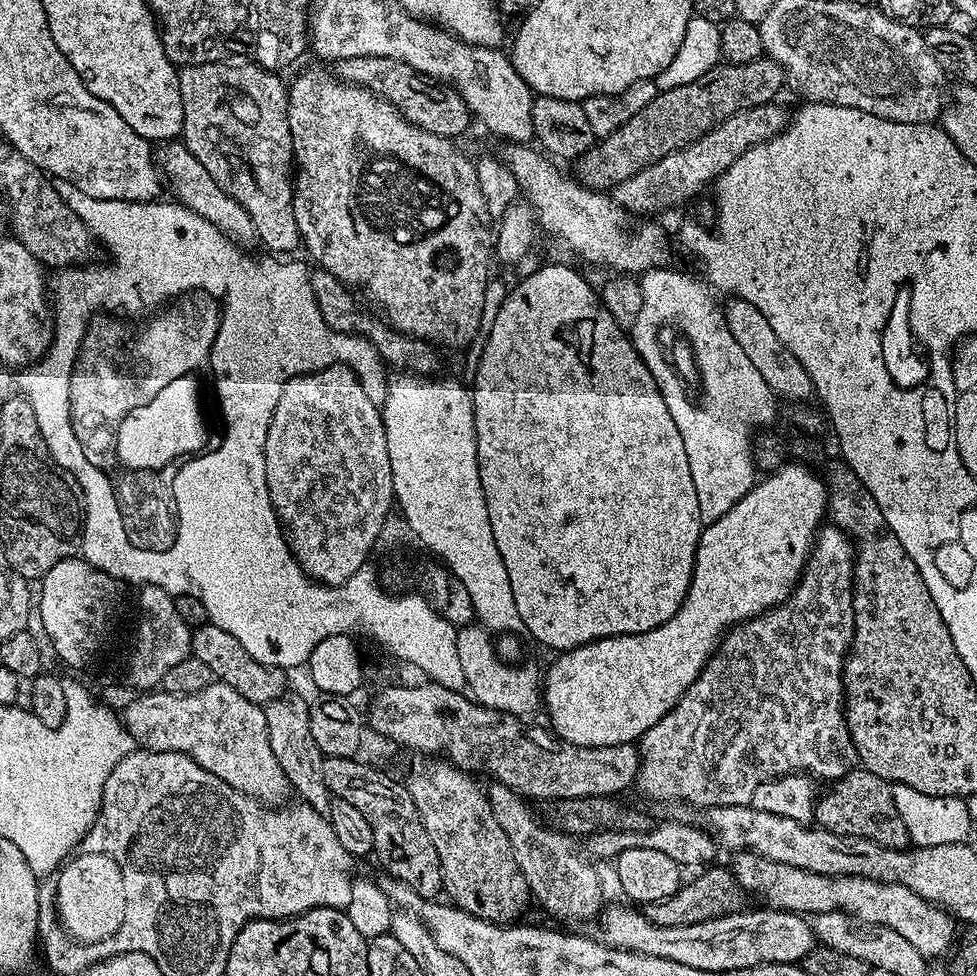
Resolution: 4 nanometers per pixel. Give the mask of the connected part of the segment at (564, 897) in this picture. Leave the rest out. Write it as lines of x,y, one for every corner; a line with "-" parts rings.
492,782
492,785
487,785
486,791
494,818
498,818
502,830
506,830
510,838
514,862
518,862
518,870
522,870
526,878
531,899
535,903
537,900
556,920
565,920
568,924
595,921
605,907
606,899
600,889
600,876
595,866
587,864
583,854
576,849
577,841
565,832
551,828
538,818
537,813
535,816
533,805
505,784

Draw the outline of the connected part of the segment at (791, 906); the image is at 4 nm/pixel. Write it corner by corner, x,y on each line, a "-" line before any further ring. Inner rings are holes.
740,850
733,856
736,857
733,858
732,864
730,863
730,871
735,874
741,888
749,897
757,896
760,899
757,901
763,902
769,908
781,908
783,912
799,912
801,914
848,912
860,920
890,926
890,930
898,930
898,934
902,934
902,938
906,938
906,942
910,942
910,946
914,946
914,950
918,950
918,954
922,954
925,958
942,955
948,947
950,947
949,949
953,947
954,941
957,939
956,926
958,924
952,913
941,908
939,904
931,904
926,898
914,894
914,890
910,890
901,884
887,884
881,880
871,880
865,876
814,874
810,870
802,870
798,866
774,862
770,858
759,856
757,852

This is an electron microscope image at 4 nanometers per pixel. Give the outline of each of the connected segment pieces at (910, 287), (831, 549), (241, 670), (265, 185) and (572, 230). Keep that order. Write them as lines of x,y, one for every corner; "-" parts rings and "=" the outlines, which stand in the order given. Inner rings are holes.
916,274
901,281
900,287
895,291
894,306
890,306
895,319
888,319
882,334
883,362
886,363
890,380
898,386
899,391
908,394
927,391
931,385
928,383
936,376
932,369
932,352
928,349
926,336
916,325
915,312
916,303
920,300
920,284
920,277
=
835,526
821,527
812,546
812,555
800,575
800,583
791,596
775,608
769,608
760,616
736,625
721,639
717,649
706,662
698,678
682,694
682,698
665,714
657,724
650,726
646,734
638,741
640,753
640,769
636,775
635,787
640,788
644,796
652,800
681,800
684,804
693,804
696,808
707,810
722,806
738,806
751,804
754,790
767,780
775,780
777,776
789,774
807,774
821,781
835,782
841,776
857,767
856,747
850,738
848,723
844,717
844,662
848,658
848,649
856,636
856,615
854,614
854,598
852,597
852,571
856,565
856,550
851,538
841,528
=
204,622
201,628
198,626
192,628
192,655
197,656
202,662
206,662
206,666
210,666
213,677
219,683
238,690
238,694
242,694
242,698
255,704
261,706
270,704
284,695
288,688
286,686
289,673
285,669
266,666
262,662
250,658
250,654
246,654
246,646
242,646
242,642
238,642
238,638
234,638
234,634
222,630
222,626
217,624
=
213,62
211,64
189,64
187,66
181,67
179,69
180,74
180,93
182,94
182,110
184,111
184,127
182,129
182,142
184,145
188,147
190,150
190,154
194,154
194,158
198,158
198,162
202,162
202,166
206,166
206,174
210,174
210,178
214,178
214,182
219,188
224,191
226,195
230,198
234,198
243,208
246,210
246,214
250,214
250,218
252,219
252,226
255,232
255,235
258,237
258,240
261,240
262,243
265,244
266,247
269,248
269,253
272,254
280,254
276,252
292,252
297,247
298,249
301,247
302,241
300,239
300,231
298,230
298,222
294,222
294,206
292,205
292,189
294,187
294,157
292,154
292,135
290,134
290,122
288,121
288,94
286,91
285,81
280,81
281,78
279,75
273,74
267,70
265,70
260,76
260,84
258,84
258,98
266,98
266,102
264,102
264,108
262,108
262,126
258,128
258,130
248,130
246,132
246,128
244,126
238,126
238,122
236,124
228,124
228,118
226,118
226,112
220,108
220,106
198,106
198,104
204,104
204,102
208,102
208,98
204,96
204,94
196,94
194,92
194,88
192,86
208,86
208,82
212,80
212,78
218,78
218,62
-
240,148
240,152
236,152
236,156
238,154
242,154
244,158
246,158
246,164
244,164
244,168
242,170
238,170
238,176
234,176
232,178
232,152
234,150
238,150
-
236,178
240,178
240,182
246,182
240,190
226,190
228,188
236,188
234,186
234,180
=
513,143
506,155
506,163
543,231
545,228
550,235
558,236
590,263
600,268
612,268
608,270
616,274
643,274
652,268
663,268
671,261
668,260
672,256
668,236
662,225
652,221
655,219
644,218
641,224
635,224
628,209
611,195
593,192
575,179
567,180
543,151
528,147
532,146

